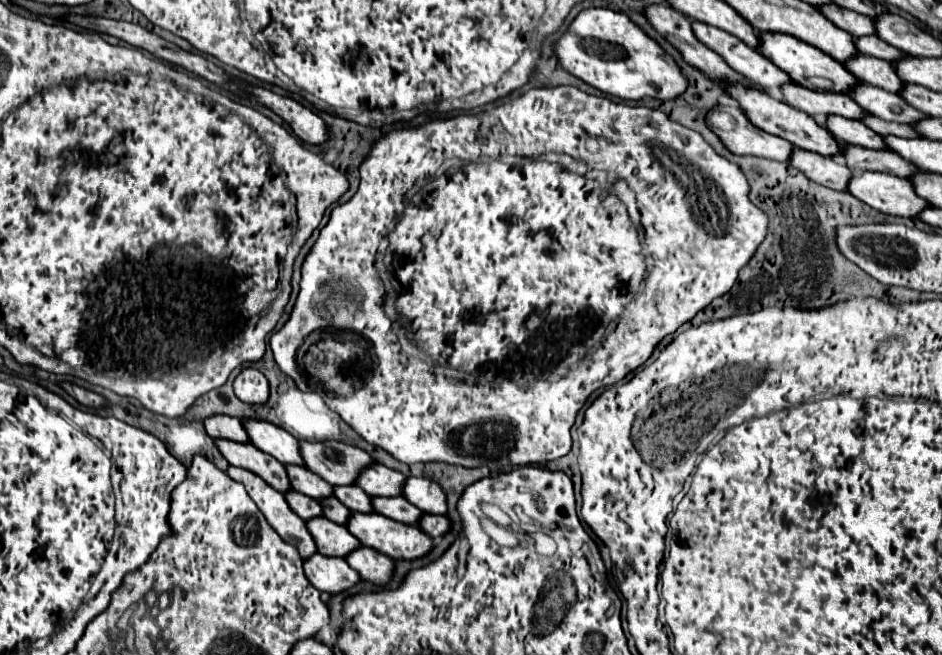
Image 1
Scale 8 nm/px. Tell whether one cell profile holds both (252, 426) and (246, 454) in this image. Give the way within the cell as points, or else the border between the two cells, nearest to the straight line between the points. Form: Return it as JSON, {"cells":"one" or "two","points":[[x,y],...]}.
{"cells":"two","points":[[251,442],[260,451],[263,451],[268,455],[272,455],[272,457],[275,457],[280,463],[283,463],[283,466],[286,466]]}

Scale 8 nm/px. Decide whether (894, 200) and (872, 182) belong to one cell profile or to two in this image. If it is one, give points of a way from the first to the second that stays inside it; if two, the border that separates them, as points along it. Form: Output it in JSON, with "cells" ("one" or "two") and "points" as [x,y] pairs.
{"cells":"one","points":[[883,191]]}

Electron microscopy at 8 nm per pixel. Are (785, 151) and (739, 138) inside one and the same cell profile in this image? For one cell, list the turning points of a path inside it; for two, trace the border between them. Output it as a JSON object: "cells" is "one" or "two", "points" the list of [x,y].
{"cells":"one","points":[[762,144]]}

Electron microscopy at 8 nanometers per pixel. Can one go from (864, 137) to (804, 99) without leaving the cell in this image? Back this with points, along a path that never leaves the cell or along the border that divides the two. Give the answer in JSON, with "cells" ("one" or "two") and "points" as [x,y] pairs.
{"cells":"two","points":[[824,118],[830,115],[839,115],[840,117],[845,117],[846,119],[853,119],[856,121],[862,120]]}

